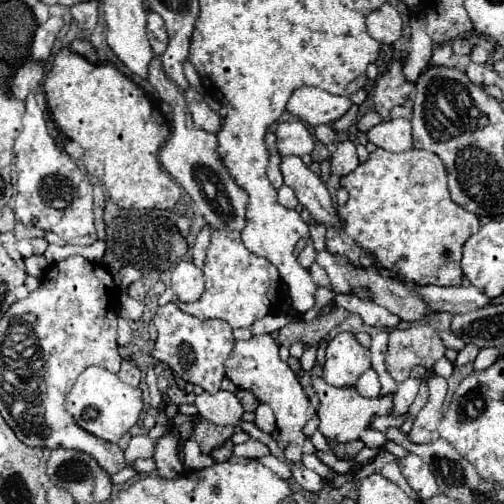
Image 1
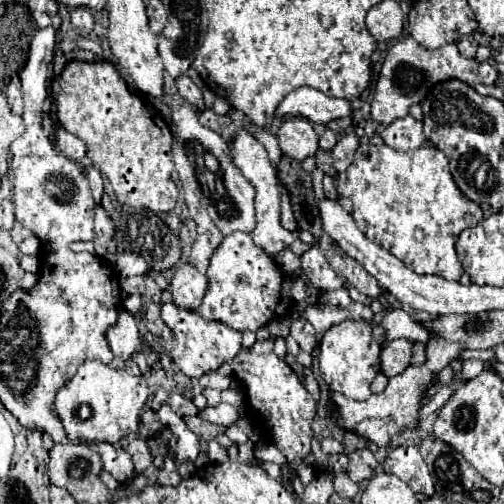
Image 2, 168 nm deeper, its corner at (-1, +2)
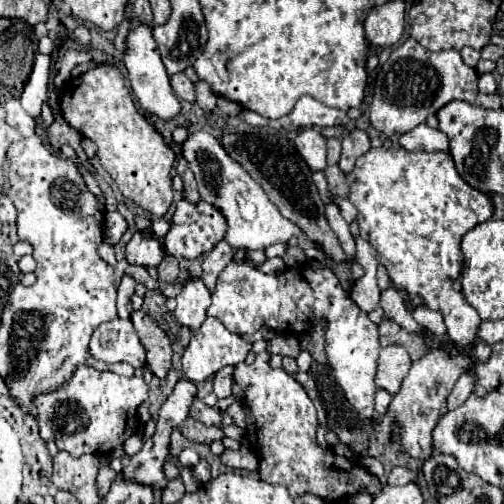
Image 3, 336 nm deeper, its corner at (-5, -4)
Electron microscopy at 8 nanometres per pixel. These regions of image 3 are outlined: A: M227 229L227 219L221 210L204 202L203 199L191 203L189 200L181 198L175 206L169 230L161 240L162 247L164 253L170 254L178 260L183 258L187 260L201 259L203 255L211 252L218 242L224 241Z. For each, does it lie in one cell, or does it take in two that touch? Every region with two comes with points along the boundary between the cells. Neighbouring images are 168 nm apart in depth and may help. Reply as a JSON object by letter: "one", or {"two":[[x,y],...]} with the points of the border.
{"A":"one"}

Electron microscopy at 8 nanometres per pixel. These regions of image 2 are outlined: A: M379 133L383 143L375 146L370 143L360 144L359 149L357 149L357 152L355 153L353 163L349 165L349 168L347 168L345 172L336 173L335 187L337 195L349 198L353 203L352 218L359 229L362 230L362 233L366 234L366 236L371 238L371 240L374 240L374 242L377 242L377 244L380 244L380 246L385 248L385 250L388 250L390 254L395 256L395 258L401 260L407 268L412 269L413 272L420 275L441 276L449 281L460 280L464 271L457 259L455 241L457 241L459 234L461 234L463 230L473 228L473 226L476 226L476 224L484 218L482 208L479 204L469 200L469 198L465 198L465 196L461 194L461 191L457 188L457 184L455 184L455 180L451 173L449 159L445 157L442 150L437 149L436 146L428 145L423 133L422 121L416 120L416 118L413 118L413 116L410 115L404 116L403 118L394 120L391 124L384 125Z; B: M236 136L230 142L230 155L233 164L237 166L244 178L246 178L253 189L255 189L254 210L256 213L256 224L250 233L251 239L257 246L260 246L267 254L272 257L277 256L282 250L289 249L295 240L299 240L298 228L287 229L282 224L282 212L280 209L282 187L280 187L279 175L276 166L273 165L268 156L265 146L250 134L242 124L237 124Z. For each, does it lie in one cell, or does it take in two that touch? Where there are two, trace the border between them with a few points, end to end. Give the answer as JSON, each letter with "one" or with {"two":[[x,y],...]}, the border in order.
{"A":{"two":[[383,143],[399,151],[415,149],[423,144],[427,145]]},"B":"one"}

